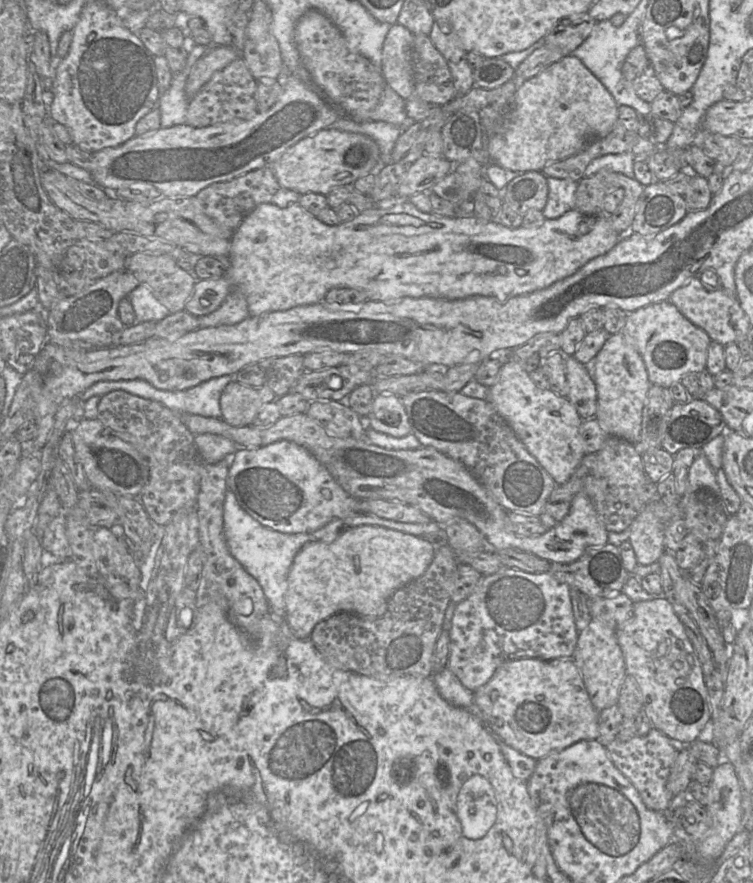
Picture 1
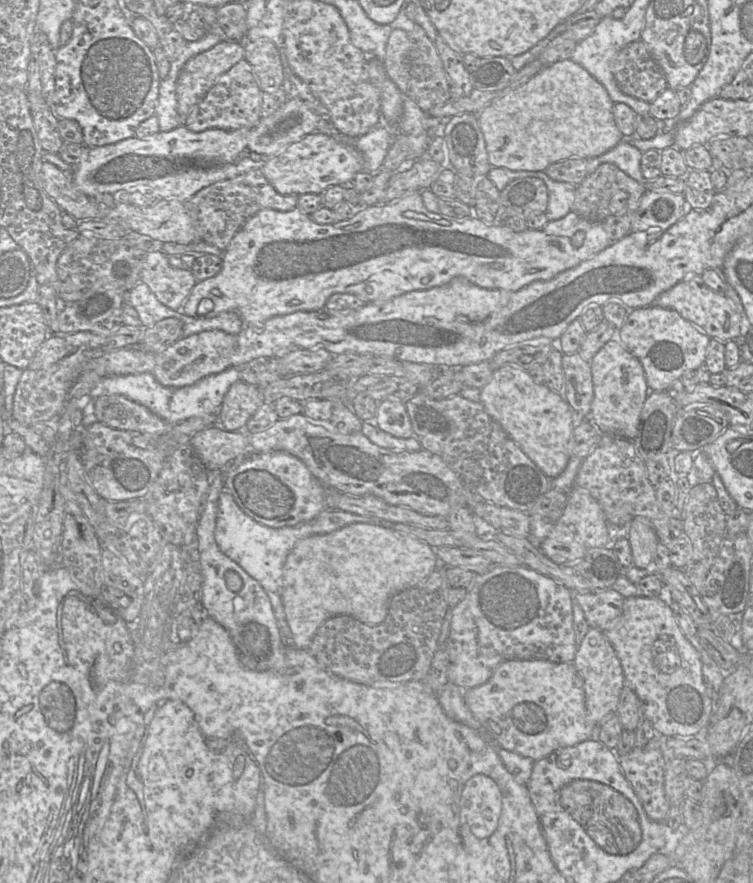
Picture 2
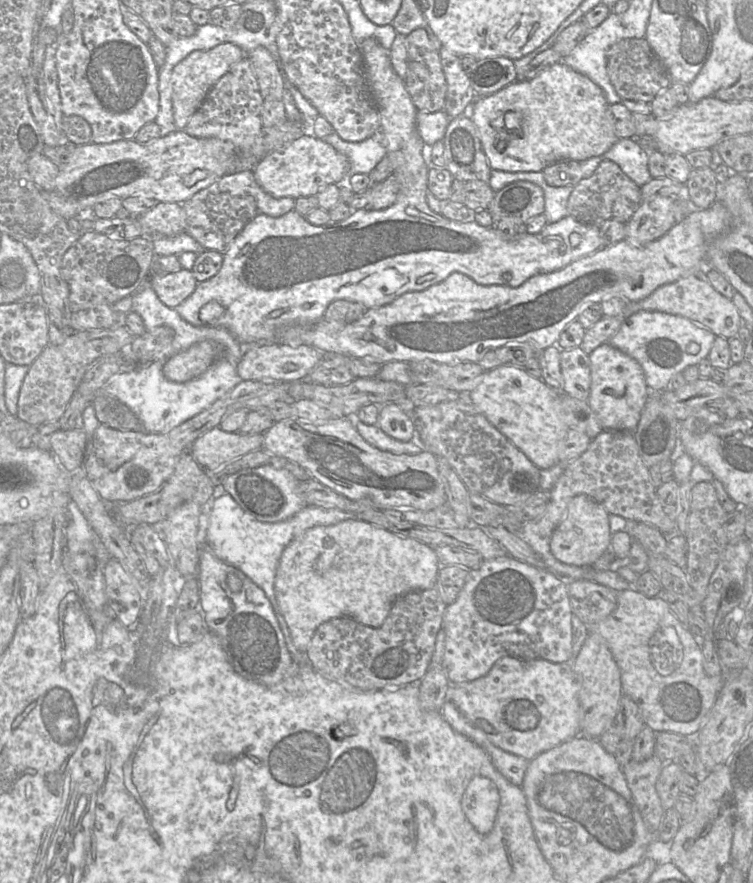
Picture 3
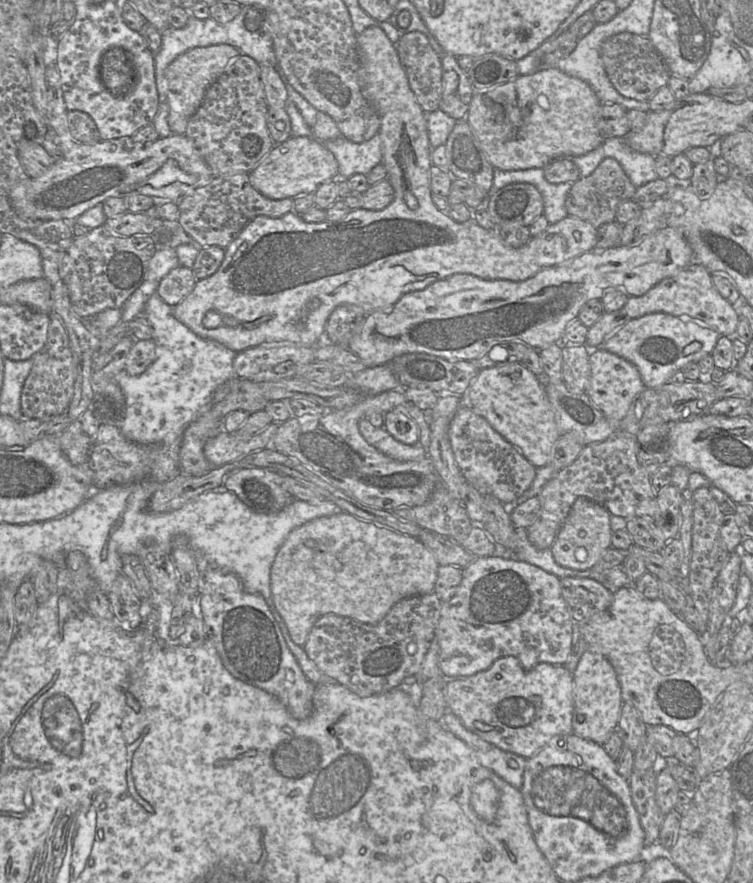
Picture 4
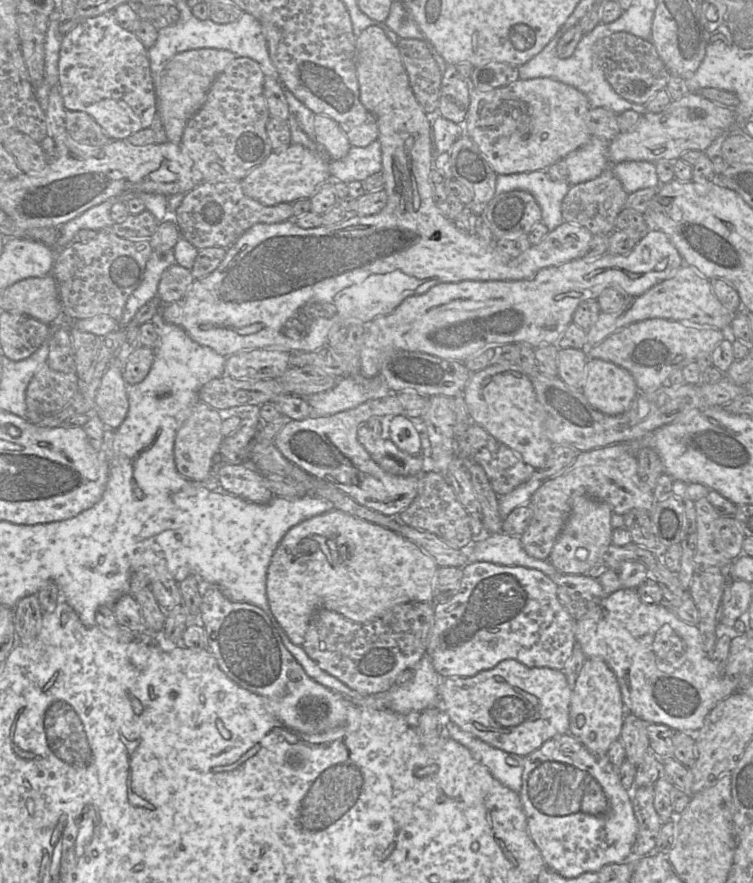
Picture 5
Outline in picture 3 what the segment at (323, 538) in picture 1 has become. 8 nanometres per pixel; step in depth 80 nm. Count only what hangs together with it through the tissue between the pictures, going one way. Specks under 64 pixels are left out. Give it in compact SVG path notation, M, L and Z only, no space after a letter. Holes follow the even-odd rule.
M220 490L206 510L206 544L223 561L240 569L269 599L277 620L285 621L275 592L275 578L285 548L306 530L316 526L330 526L348 519L358 519L357 513L306 505L288 520L276 523L258 521L245 512L233 497Z

